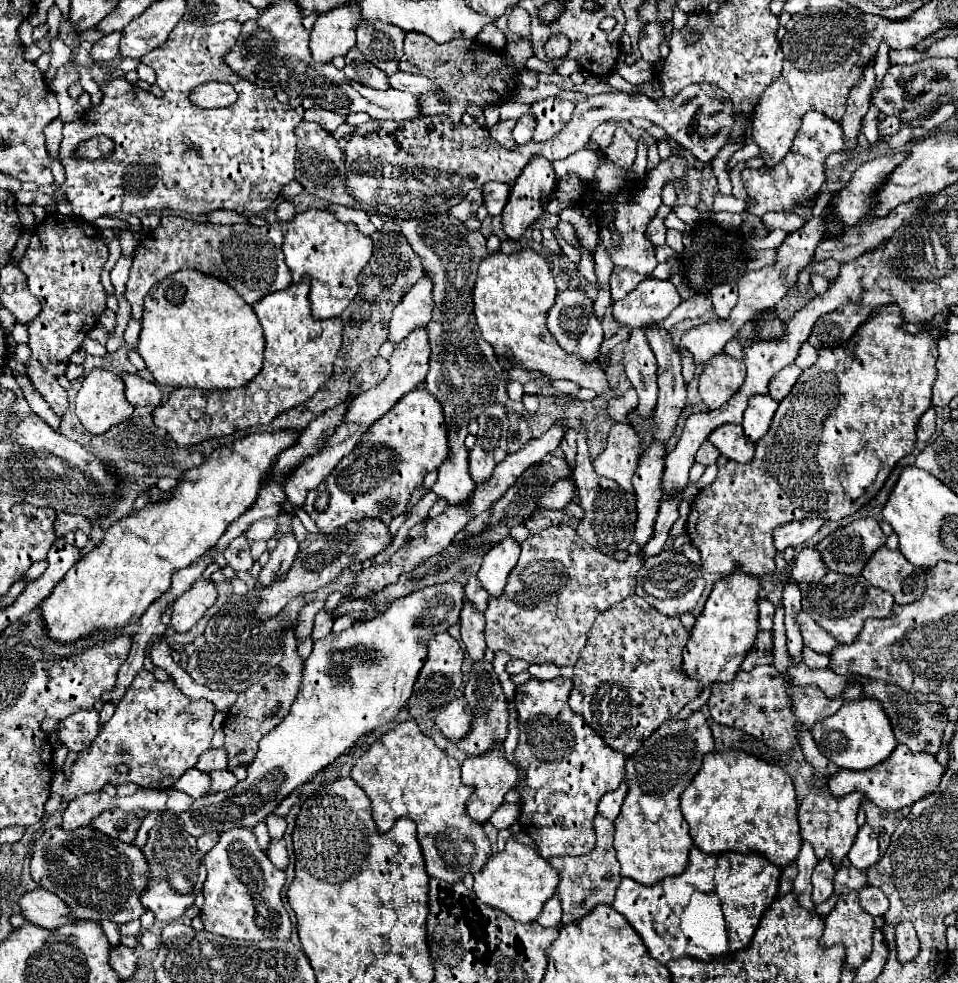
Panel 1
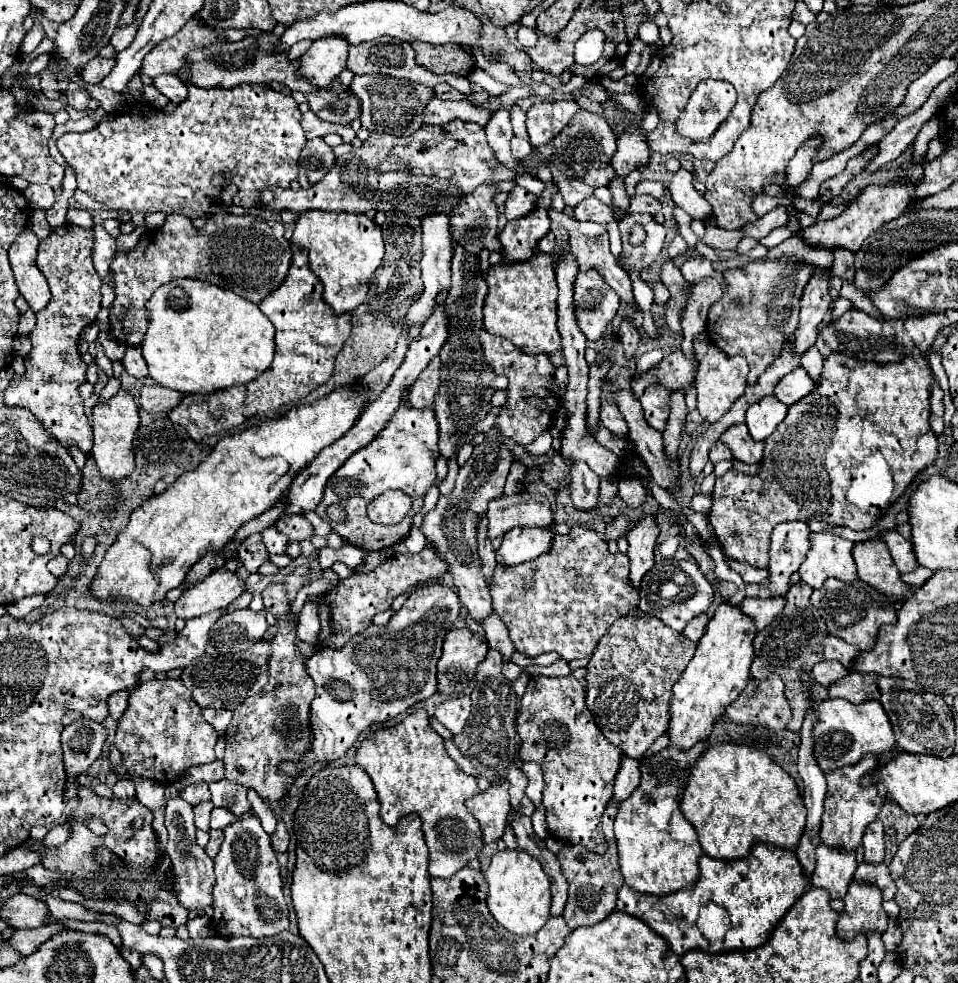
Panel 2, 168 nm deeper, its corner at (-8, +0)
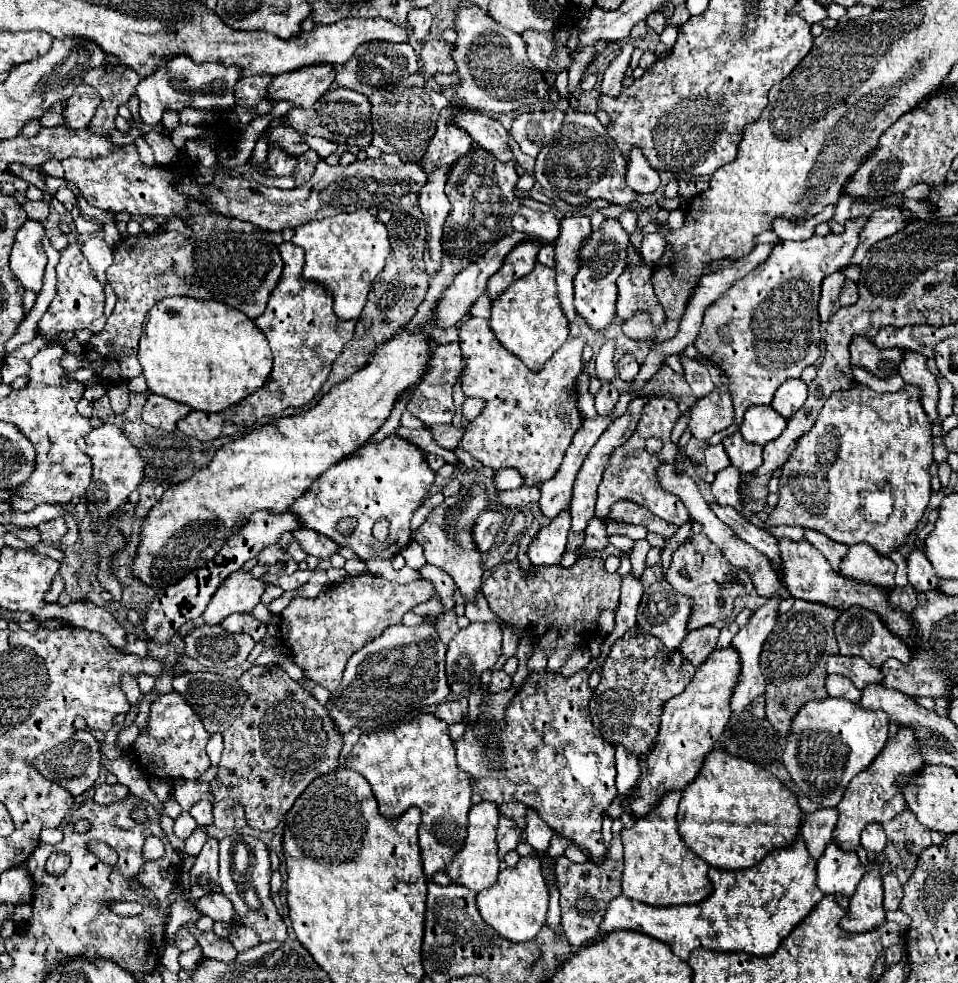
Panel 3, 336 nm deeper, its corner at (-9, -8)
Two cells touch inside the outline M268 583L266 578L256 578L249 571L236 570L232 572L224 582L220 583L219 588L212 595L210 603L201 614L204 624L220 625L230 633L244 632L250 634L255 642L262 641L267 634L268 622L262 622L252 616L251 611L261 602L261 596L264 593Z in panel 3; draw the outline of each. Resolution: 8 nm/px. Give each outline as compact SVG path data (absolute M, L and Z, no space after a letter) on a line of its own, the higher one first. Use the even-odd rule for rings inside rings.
M250 571L232 572L220 583L201 614L204 624L219 625L234 613L251 612L261 602L267 585L266 578L256 578Z
M242 612L228 616L225 620L219 622L219 625L230 633L244 632L250 634L255 642L259 642L267 634L268 622L257 620L251 612Z

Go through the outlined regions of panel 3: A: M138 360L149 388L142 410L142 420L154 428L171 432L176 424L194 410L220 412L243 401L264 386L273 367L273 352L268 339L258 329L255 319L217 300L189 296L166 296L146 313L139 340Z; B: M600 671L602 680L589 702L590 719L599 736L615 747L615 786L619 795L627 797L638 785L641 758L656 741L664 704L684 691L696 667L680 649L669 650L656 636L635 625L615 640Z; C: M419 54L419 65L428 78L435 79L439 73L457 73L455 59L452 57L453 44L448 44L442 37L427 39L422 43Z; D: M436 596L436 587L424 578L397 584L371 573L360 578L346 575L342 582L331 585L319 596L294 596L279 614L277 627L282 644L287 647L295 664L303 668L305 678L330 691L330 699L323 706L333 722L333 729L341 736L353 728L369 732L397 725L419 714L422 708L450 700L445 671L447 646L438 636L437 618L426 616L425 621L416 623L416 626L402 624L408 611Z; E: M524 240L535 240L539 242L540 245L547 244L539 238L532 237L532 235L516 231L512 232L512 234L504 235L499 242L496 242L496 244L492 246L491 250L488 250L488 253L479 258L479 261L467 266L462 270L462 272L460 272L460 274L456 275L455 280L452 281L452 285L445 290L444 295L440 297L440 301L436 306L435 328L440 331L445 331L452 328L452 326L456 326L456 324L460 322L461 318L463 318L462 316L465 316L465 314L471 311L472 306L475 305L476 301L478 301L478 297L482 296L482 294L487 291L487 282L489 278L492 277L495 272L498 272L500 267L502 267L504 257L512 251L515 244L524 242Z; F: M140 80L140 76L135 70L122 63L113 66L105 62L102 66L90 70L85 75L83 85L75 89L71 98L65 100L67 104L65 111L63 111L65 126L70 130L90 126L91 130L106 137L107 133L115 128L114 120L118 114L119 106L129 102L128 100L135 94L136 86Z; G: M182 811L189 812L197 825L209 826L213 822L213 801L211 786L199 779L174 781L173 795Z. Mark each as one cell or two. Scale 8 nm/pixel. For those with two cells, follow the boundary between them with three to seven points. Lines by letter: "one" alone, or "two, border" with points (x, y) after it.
A: two, border (149, 393), (170, 397), (175, 401), (188, 405), (192, 409)
B: two, border (614, 746), (621, 745), (639, 760)
C: one
D: two, border (401, 623), (389, 625), (379, 635), (361, 646), (345, 663), (342, 677), (330, 693)
E: one
F: two, border (83, 85), (87, 84), (90, 86), (100, 99), (100, 103), (89, 123), (90, 125)
G: two, border (212, 801), (210, 799), (199, 799), (189, 811)

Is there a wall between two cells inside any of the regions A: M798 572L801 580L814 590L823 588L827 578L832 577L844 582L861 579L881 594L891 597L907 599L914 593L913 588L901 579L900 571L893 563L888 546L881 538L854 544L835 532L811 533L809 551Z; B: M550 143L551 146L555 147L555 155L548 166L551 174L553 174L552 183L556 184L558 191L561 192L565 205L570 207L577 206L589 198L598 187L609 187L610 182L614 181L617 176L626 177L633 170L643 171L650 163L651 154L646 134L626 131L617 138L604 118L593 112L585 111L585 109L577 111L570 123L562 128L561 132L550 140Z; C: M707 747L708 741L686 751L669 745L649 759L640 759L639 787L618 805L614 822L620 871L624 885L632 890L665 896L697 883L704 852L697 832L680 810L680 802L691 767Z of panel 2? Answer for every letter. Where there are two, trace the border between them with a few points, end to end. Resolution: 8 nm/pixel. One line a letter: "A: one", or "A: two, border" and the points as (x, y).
A: two, border (854, 544), (851, 555), (858, 578)
B: two, border (618, 138), (616, 149), (610, 160), (610, 166), (617, 175)
C: one

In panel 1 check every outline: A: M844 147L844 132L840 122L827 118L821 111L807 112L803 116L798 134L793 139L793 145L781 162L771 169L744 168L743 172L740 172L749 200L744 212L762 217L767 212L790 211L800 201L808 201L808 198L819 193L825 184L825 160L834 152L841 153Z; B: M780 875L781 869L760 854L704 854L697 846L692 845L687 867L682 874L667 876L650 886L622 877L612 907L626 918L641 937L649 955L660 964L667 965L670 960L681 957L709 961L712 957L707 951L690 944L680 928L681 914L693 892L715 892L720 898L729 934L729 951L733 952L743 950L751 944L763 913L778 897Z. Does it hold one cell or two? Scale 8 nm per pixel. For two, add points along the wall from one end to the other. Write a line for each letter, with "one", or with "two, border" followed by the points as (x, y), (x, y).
A: one
B: one

